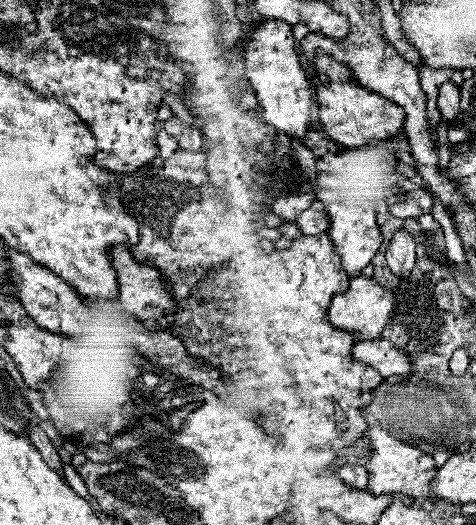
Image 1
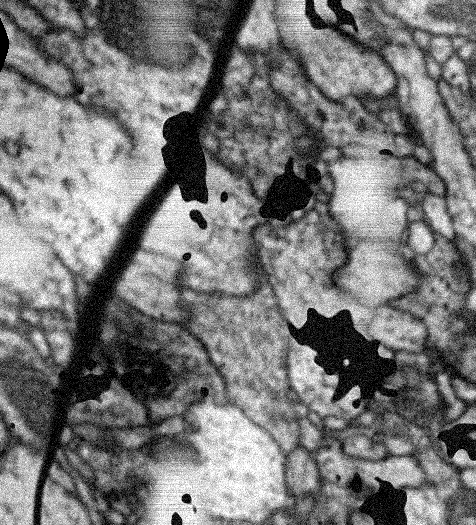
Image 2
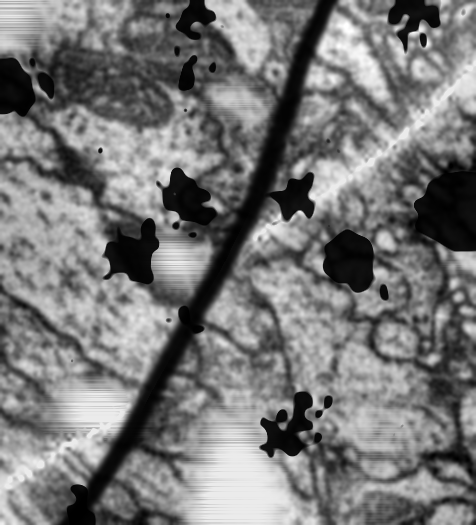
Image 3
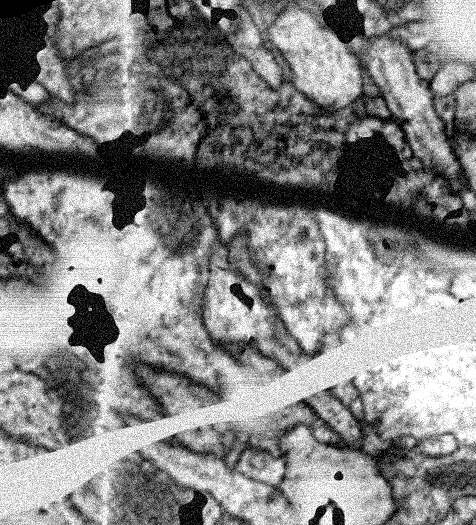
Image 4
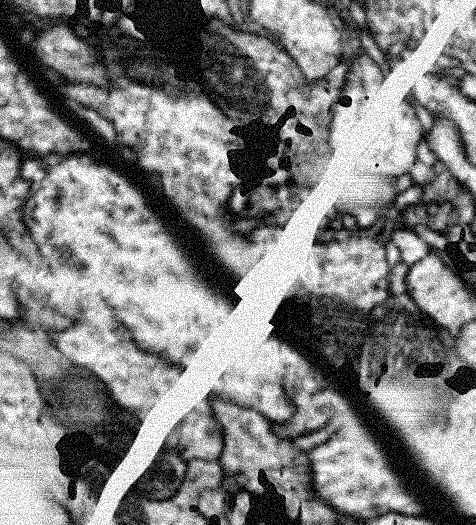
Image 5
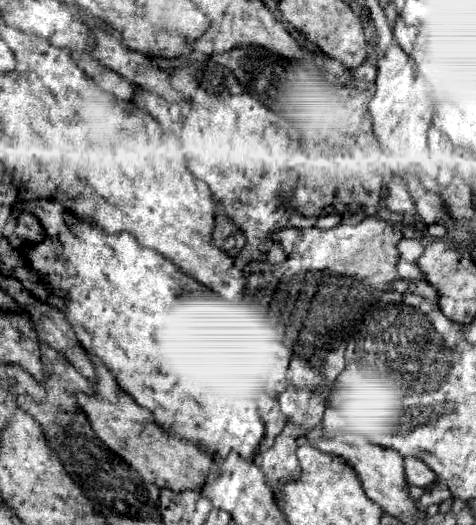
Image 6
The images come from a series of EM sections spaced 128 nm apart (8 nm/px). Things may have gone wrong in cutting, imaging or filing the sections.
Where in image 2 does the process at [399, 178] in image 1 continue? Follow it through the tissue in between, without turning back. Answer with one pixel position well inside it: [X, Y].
[397, 173]

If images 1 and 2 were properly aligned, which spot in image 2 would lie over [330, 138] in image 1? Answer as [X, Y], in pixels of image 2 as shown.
[326, 100]

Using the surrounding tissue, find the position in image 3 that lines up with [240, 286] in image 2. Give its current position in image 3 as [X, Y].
[219, 316]

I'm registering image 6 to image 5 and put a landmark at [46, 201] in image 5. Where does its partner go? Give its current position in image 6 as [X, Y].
[32, 230]

